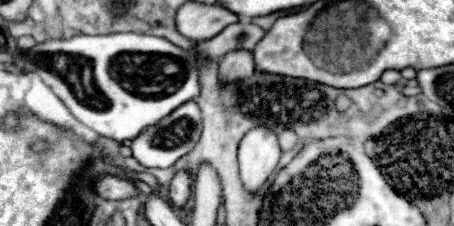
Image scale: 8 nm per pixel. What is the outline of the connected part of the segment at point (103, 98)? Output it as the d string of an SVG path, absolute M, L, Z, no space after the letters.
M240 19L226 29L222 29L216 37L204 39L196 43L192 49L182 49L162 37L140 35L140 33L112 33L112 35L76 35L72 39L58 39L34 45L26 53L26 69L36 71L46 85L64 101L70 113L82 121L86 127L96 131L102 137L114 139L118 143L126 139L134 139L148 125L156 125L162 117L178 109L182 103L192 101L200 95L200 63L204 59L222 61L226 53L246 49L254 51L258 41L266 35L262 27L252 23L252 19Z

